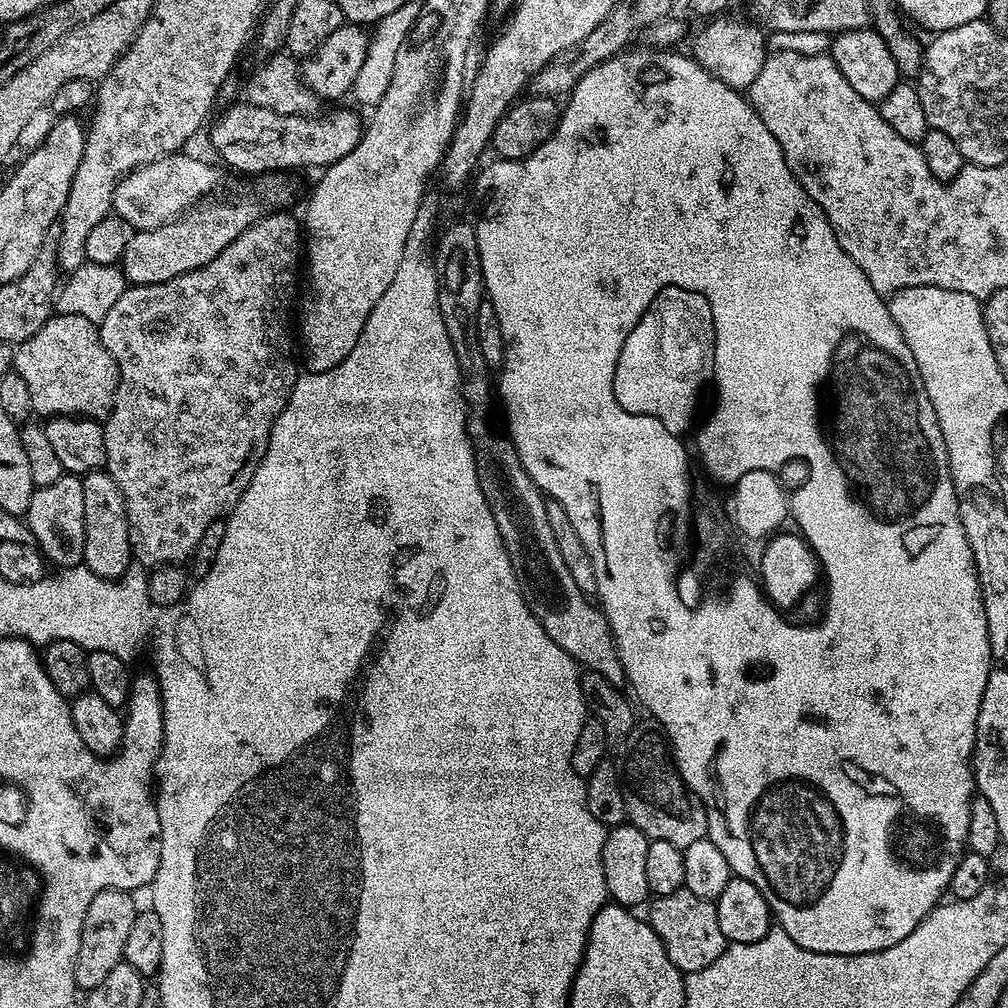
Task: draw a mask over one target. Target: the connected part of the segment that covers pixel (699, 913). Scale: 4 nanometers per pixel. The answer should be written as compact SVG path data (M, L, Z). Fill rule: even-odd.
M681 890L655 897L647 908L648 925L654 930L654 934L658 934L658 938L662 938L666 954L670 954L670 962L674 962L674 966L678 966L681 972L691 974L706 970L710 962L714 962L723 954L726 941L718 926L718 914L713 901L703 900L698 898L698 894Z

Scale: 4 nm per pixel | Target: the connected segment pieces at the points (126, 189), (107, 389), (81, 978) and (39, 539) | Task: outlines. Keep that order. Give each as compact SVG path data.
M181 150L164 156L160 160L150 162L125 176L116 185L116 193L112 199L115 215L126 218L130 226L137 230L160 227L183 216L188 209L195 207L220 184L220 172L212 164L199 160L196 156L187 156Z
M53 314L38 334L23 340L14 352L14 370L30 390L33 413L43 418L107 417L120 385L120 371L106 346L102 346L97 321L78 314Z
M107 888L94 894L94 902L90 902L82 922L82 942L78 946L78 962L74 966L77 989L91 990L102 986L110 970L123 961L126 938L138 911L134 897L132 892L123 892L117 888Z
M65 474L58 478L58 482L50 482L50 486L36 488L30 498L26 523L31 539L43 552L47 563L56 564L57 569L77 567L84 558L86 526L82 510L83 485L79 475Z

